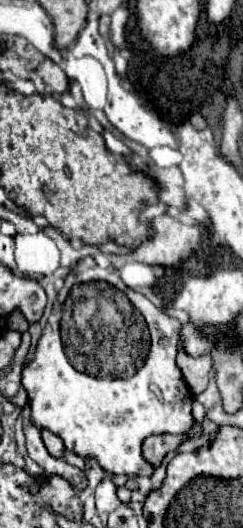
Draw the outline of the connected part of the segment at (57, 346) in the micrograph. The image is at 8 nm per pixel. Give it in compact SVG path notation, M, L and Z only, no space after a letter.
M85 257L67 275L65 285L71 285L71 289L63 289L67 293L63 311L61 301L57 301L35 357L25 365L23 387L29 395L31 423L37 429L49 429L59 435L67 451L97 459L109 473L151 477L153 465L143 457L143 441L149 435L187 433L193 425L193 395L175 363L181 323L157 309L145 295L131 289L127 295L117 269L113 271L111 267L101 271L101 279L93 279L95 295L89 297L89 303L83 301L83 289L89 281L81 279L93 269L93 259Z

